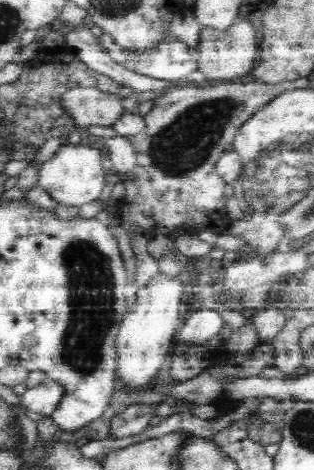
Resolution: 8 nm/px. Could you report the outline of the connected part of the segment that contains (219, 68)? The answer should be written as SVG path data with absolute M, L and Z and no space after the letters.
M236 17L224 32L211 26L201 27L197 47L199 59L198 68L209 81L220 79L244 79L245 73L253 69L254 61L257 61L257 31L250 19Z

